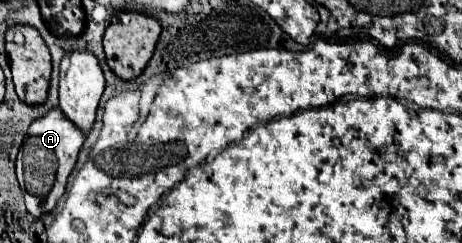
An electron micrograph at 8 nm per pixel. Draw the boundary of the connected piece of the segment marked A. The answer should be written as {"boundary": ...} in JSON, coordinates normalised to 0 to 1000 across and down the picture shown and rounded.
{"boundary":[[[115,444],[97,477],[71,494],[71,510],[63,519],[58,568],[50,584],[50,609],[45,609],[50,617],[50,700],[54,700],[54,782],[63,790],[63,798],[54,798],[54,840],[58,840],[63,881],[71,881],[76,897],[89,897],[93,881],[106,881],[119,856],[123,823],[141,790],[145,733],[162,683],[180,576],[184,576],[184,543],[171,535],[167,519],[149,510],[149,494],[132,461],[132,444]]]}

